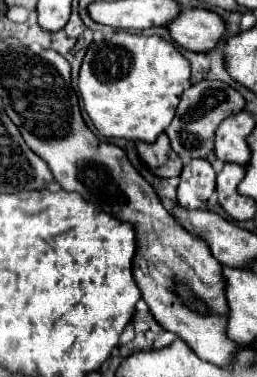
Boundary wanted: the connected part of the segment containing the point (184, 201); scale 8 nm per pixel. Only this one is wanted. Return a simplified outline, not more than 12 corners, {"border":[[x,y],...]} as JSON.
{"border":[[189,160],[177,186],[177,204],[205,208],[215,192],[207,160]]}

